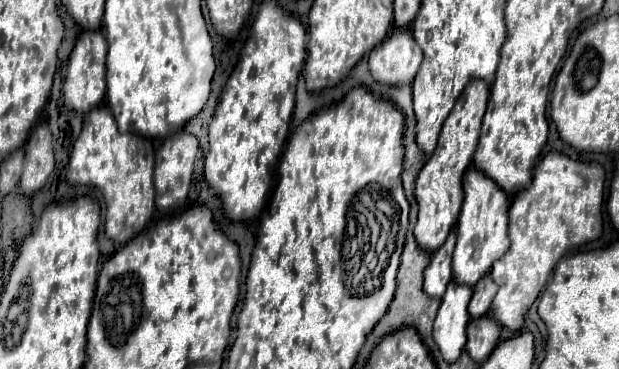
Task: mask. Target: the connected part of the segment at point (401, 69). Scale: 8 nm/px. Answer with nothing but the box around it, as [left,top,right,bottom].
[368,29,422,85]

